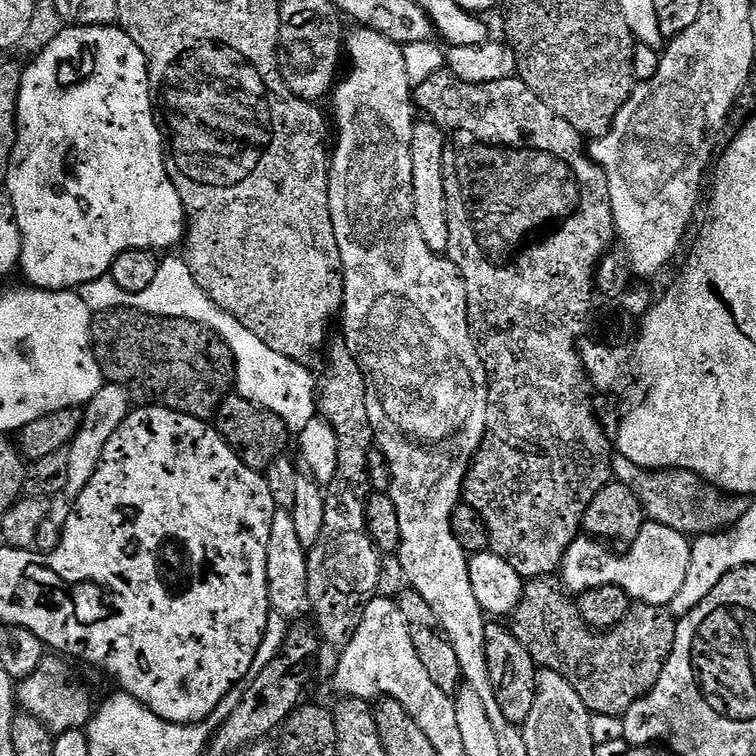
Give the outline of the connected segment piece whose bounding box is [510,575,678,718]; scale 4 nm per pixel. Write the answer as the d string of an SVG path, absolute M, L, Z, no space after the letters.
M550 575L532 578L525 583L524 599L521 600L519 606L516 607L516 611L513 612L510 617L510 631L513 636L518 638L518 642L522 642L522 646L526 646L526 650L535 664L537 664L541 669L549 672L562 674L562 678L566 678L566 682L570 682L570 686L574 686L574 690L578 694L578 698L582 698L582 702L586 705L589 712L598 716L615 716L620 718L623 717L626 710L630 710L630 706L634 706L634 702L638 702L638 698L642 698L658 682L658 678L662 674L662 670L670 658L670 650L674 646L677 623L677 617L673 616L667 607L658 604L642 604L636 602L633 603L632 608L626 614L626 618L618 625L618 627L610 629L609 632L597 632L589 627L588 623L580 617L580 611L576 605L576 600L573 599L573 597L569 595L563 587L561 587L555 575Z

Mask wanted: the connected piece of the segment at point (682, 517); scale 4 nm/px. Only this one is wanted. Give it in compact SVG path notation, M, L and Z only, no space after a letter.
M625 456L612 458L615 481L634 491L644 510L645 517L655 524L669 526L689 538L712 535L727 530L746 516L754 503L749 496L724 493L696 472L686 470L650 470L640 467Z

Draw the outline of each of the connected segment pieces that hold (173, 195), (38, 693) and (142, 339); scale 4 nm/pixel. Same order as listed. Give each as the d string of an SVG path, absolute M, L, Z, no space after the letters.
M68 26L63 29L48 45L36 52L33 64L23 69L21 90L18 94L18 142L14 146L14 154L10 158L8 183L6 194L11 198L14 206L14 218L18 222L18 230L22 238L19 271L33 288L40 288L43 292L67 293L68 288L80 290L86 284L96 279L107 277L112 271L112 263L118 254L129 252L135 248L161 250L172 248L183 241L186 236L186 217L182 198L178 198L178 190L174 182L168 177L166 167L166 136L158 123L157 113L154 111L152 99L152 85L148 82L148 60L138 50L138 46L124 33L119 26L107 28L78 28Z
M45 655L38 670L19 681L14 692L19 707L38 718L53 734L69 732L75 728L83 729L94 715L94 703L88 697L87 690L80 685L79 678L72 673L71 666L67 659L59 655Z
M130 307L98 312L92 318L92 349L105 381L125 388L140 406L169 408L208 422L215 417L220 403L234 392L236 360L226 342L203 324L182 318L152 316Z

